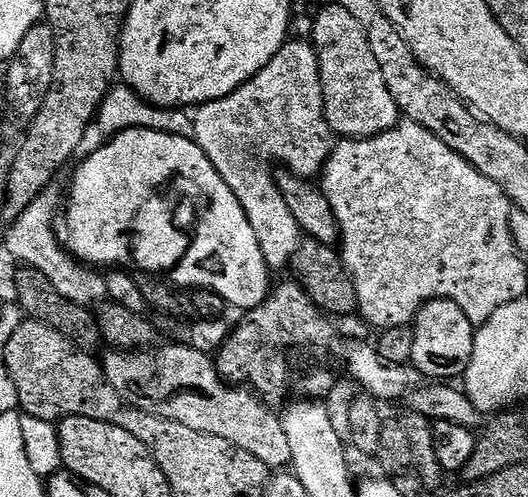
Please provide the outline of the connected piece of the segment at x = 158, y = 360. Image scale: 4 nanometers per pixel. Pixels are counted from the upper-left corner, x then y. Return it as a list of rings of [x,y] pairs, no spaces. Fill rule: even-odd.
[[[173,344],[156,349],[112,348],[102,358],[106,380],[124,402],[142,412],[186,424],[194,432],[222,436],[222,440],[258,456],[269,468],[284,468],[291,463],[290,440],[286,440],[283,421],[277,415],[275,418],[251,389],[225,382],[213,359],[194,348]]]

